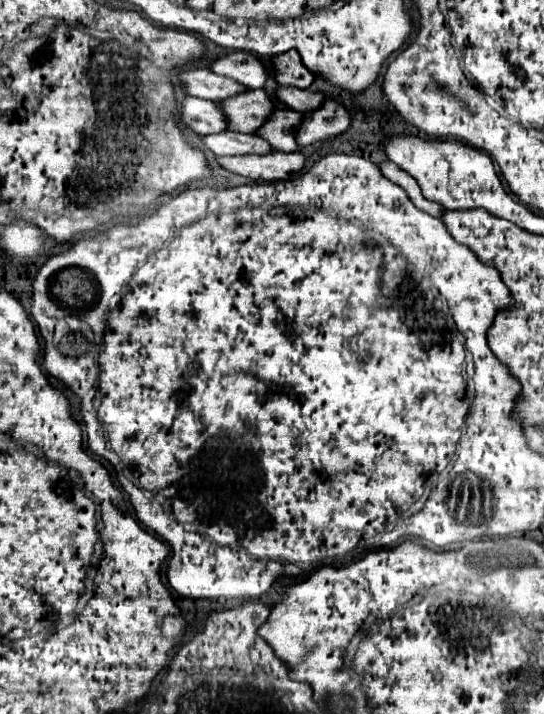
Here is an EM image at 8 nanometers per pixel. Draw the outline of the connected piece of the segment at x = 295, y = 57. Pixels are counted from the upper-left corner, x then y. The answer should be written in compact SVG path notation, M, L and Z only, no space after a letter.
M288 50L286 54L278 54L272 58L276 68L276 80L282 86L308 88L314 82L314 74L302 64L302 58L296 50Z

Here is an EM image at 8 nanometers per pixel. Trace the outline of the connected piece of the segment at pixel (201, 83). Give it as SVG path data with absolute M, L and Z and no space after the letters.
M208 68L184 70L184 72L180 72L180 82L182 82L182 86L186 88L186 92L190 96L206 98L206 100L214 100L214 102L220 102L220 100L238 96L238 94L250 90L250 88L238 84L232 78L214 74Z

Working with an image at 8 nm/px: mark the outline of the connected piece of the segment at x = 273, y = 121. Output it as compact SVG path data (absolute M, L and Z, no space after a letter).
M274 110L272 118L262 126L256 134L266 138L276 150L280 152L296 152L298 142L296 142L296 128L302 122L302 112L296 110Z

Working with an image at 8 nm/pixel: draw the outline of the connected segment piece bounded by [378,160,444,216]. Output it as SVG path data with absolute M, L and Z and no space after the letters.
M384 160L384 162L378 164L378 166L380 166L382 174L386 174L386 178L390 178L392 182L396 182L398 186L402 186L402 188L408 192L408 196L410 196L410 200L414 202L416 208L420 208L420 210L424 210L424 212L428 212L428 214L432 214L432 216L440 216L440 214L442 214L444 208L438 206L436 202L426 200L424 194L422 194L422 190L420 190L420 186L418 186L418 182L416 182L410 174L406 174L406 172L400 170L398 166L394 166L394 162L390 162L390 160Z

